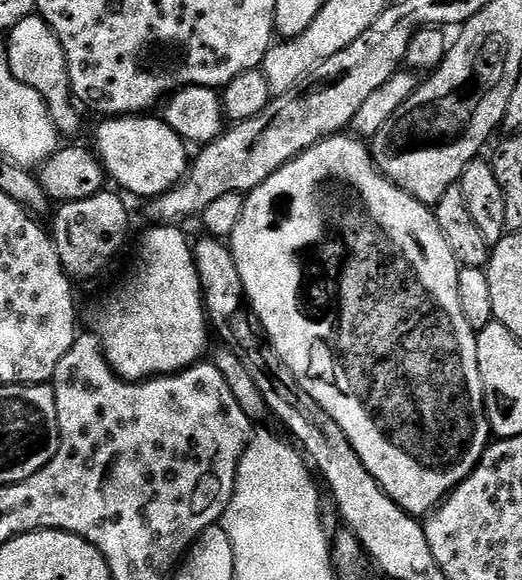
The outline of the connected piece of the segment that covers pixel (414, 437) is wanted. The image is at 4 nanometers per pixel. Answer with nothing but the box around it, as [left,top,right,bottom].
[231,134,491,517]

